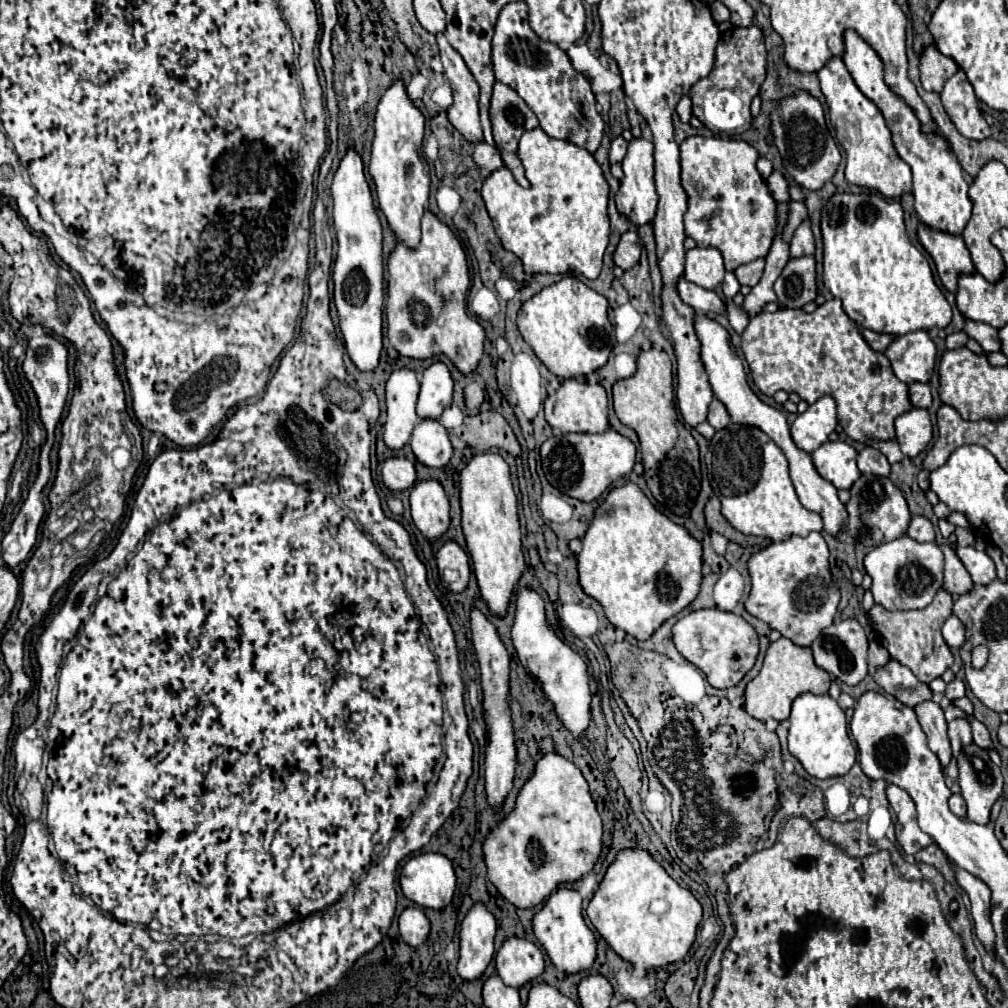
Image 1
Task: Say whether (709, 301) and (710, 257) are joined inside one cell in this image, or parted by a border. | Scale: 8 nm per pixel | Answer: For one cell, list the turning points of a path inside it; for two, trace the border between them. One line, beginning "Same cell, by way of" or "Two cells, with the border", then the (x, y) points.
Two cells, with the border (684, 277), (686, 280), (689, 280), (690, 282), (693, 282), (694, 284), (701, 286), (702, 288), (706, 288), (706, 290), (715, 290)

